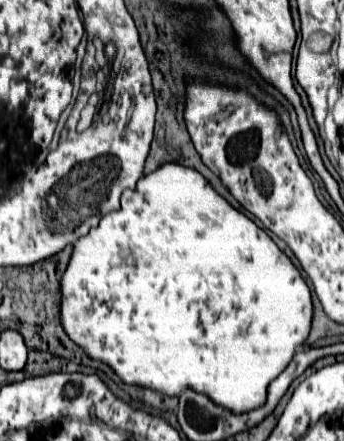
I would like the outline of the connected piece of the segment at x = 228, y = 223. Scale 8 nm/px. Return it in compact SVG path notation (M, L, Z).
M163 163L149 175L143 175L137 181L135 191L133 189L123 191L119 211L111 211L105 217L101 217L95 229L91 229L85 237L79 237L73 243L69 265L61 275L59 319L67 337L75 345L79 345L91 359L109 365L111 371L125 385L153 389L169 397L179 397L185 389L193 389L197 393L207 395L215 405L231 409L233 413L239 415L265 405L269 383L289 365L295 351L304 348L303 343L307 341L311 331L313 301L311 301L311 291L305 279L301 277L299 269L291 263L291 259L275 245L275 241L263 229L259 229L245 213L237 211L231 203L227 203L199 171L179 163Z

